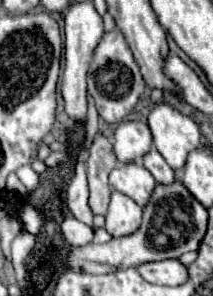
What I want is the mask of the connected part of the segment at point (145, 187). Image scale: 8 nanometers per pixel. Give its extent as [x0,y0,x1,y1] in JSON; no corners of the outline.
[110,163,156,207]

